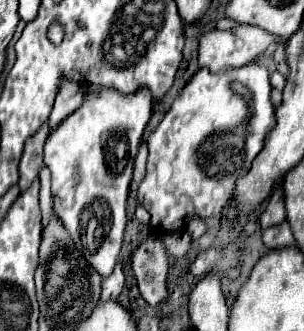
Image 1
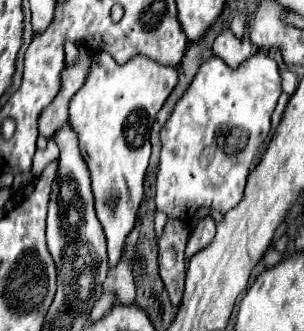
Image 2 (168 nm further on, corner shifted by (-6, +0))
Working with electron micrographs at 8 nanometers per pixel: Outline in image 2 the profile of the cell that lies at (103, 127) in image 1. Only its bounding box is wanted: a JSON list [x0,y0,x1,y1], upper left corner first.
[70,53,178,267]

